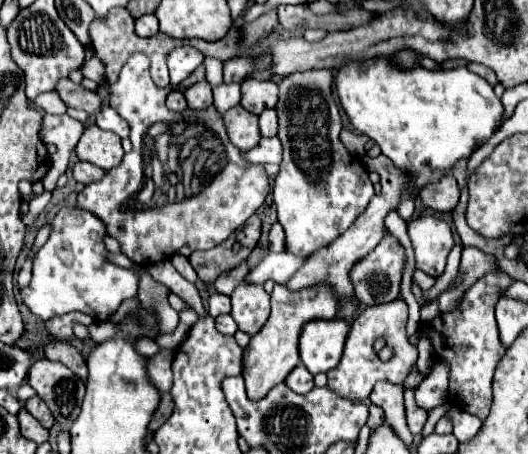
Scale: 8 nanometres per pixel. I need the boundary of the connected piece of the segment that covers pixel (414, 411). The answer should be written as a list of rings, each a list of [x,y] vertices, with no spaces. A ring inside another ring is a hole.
[[[405,390],[405,408],[407,408],[407,424],[411,434],[421,434],[427,422],[427,412],[415,404],[413,390]]]

